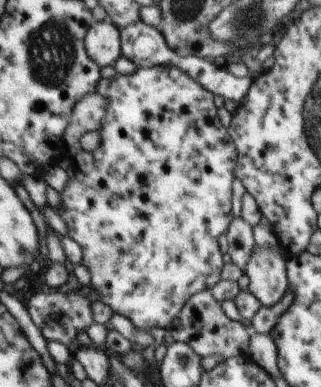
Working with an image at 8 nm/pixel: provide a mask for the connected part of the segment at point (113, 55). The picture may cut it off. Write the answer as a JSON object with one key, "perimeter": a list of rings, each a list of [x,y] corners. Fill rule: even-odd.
{"perimeter":[[[109,19],[97,21],[87,33],[86,47],[100,67],[115,65],[124,55],[120,28]]]}

